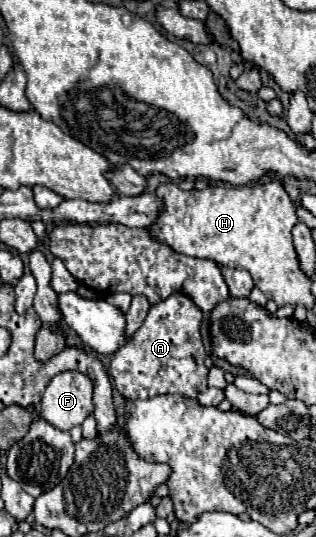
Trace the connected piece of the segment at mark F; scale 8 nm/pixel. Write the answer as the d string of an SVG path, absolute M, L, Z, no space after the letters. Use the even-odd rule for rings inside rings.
M78 370L56 374L42 394L40 416L60 430L82 424L92 410L92 380Z

